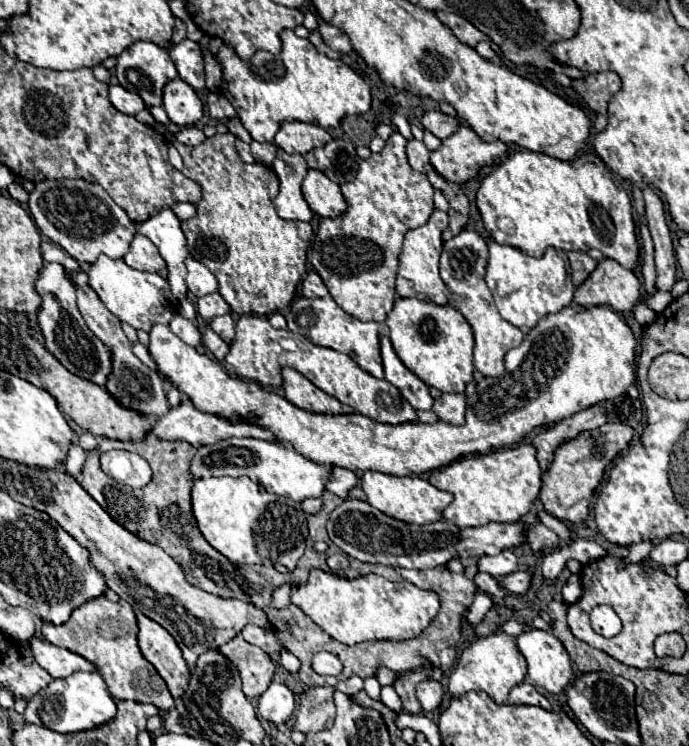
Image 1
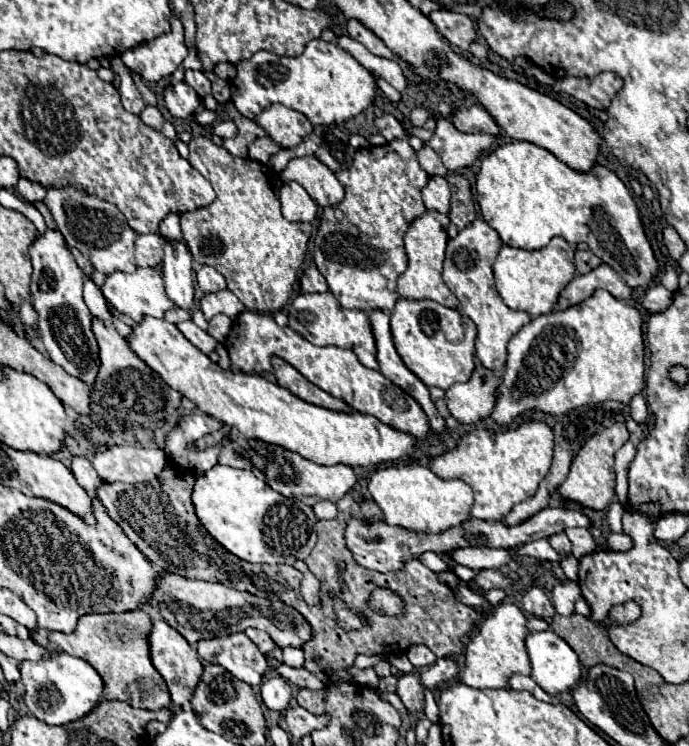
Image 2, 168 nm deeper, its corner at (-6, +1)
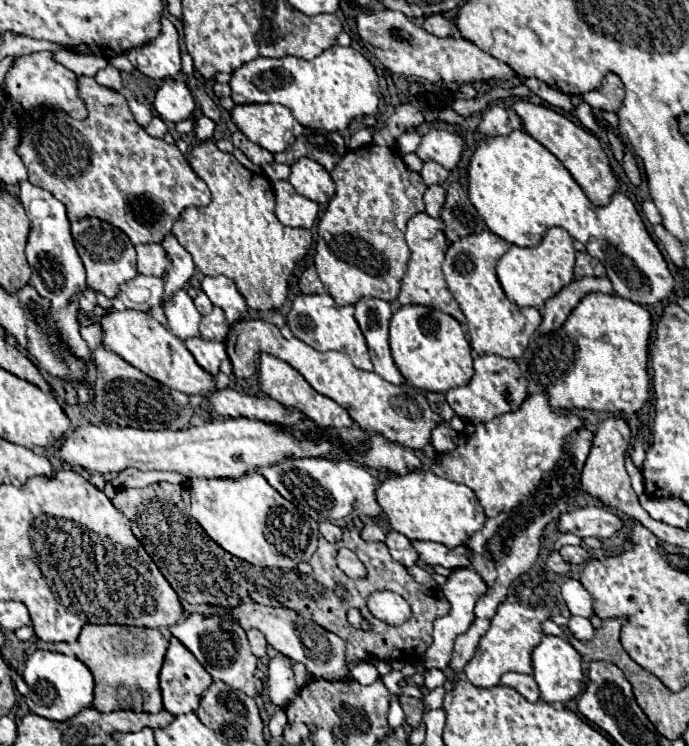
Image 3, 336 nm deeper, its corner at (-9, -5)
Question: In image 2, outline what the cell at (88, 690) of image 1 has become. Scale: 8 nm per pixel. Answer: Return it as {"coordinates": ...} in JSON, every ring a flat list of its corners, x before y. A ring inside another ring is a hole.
{"coordinates":[[53,652,49,660,23,660,21,662,21,680,27,688,23,700,31,714,51,726,63,726,73,720,89,714,103,700,103,680,97,670,85,660,65,654]]}

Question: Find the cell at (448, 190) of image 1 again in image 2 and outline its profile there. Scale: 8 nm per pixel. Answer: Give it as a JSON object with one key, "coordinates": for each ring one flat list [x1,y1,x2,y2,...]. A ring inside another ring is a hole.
{"coordinates":[[447,174,445,180,451,188,451,208,449,208,449,220,457,226,457,230,463,230,469,222,477,218,475,200,471,194,469,182,459,174]]}

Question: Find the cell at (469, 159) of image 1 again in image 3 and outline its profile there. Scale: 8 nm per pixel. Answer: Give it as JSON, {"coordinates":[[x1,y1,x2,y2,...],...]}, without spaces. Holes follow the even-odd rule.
{"coordinates":[[430,128,422,138,422,144,418,146,416,154,422,160,434,160,442,164,446,170,454,170,462,160,464,148,466,148,466,140,460,134]]}

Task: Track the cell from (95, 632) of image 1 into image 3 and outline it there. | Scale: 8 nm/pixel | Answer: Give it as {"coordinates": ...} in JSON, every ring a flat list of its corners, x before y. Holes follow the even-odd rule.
{"coordinates":[[86,624,76,642,56,642,54,650,66,656,76,656,94,674,94,702,92,706,100,712,112,710,134,710,134,712,160,712,162,692,158,674,168,648,168,640,158,628,138,628,138,626,118,626,118,624]]}

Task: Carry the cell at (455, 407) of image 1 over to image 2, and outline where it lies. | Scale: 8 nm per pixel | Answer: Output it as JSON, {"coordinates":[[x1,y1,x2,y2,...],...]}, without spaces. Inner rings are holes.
{"coordinates":[[477,364,467,382,453,384,445,390,449,412,461,424,477,424,485,420,495,408,499,384,501,376,497,372]]}

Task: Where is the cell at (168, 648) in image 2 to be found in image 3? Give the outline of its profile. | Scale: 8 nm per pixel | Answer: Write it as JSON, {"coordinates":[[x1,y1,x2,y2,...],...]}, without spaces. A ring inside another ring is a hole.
{"coordinates":[[172,636,172,638,170,638,170,644,168,644,168,652,166,652,166,656,164,656,162,670,160,670,160,688,162,688,164,708,166,708,170,714,174,714,174,716,194,712,194,710,198,708,200,696,204,694,204,690,206,690,210,684,212,684,210,674,202,668,202,664,194,658,194,654,192,654,186,646,180,646,180,640]]}

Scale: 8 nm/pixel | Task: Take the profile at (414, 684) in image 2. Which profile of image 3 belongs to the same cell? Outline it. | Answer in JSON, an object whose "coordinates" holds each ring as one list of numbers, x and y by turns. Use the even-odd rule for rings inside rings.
{"coordinates":[[400,696,400,704,406,714,406,722,410,726,418,726,422,722,422,700,412,698,412,696]]}

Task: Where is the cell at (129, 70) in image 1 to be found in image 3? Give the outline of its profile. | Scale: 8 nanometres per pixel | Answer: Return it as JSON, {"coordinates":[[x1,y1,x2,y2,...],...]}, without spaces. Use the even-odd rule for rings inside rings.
{"coordinates":[[164,16,162,32,156,40,126,52,128,60,152,80,166,80,180,74,180,42,178,30]]}

